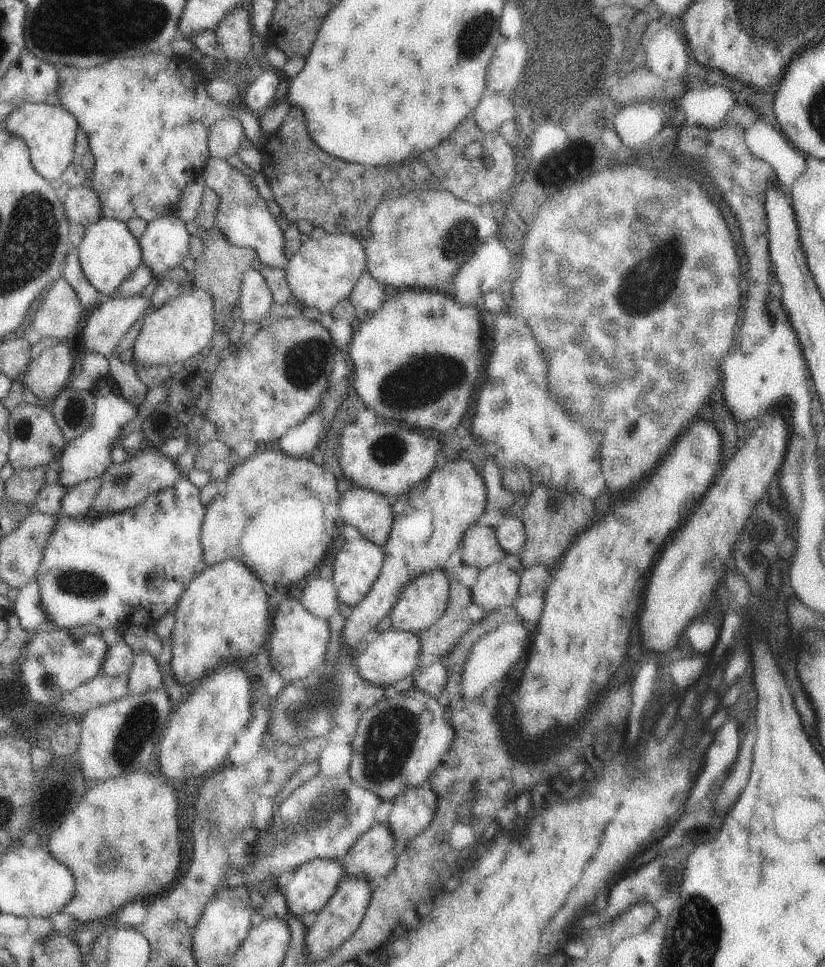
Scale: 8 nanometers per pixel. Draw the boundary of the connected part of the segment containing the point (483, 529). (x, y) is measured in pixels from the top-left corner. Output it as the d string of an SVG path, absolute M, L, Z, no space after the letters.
M477 522L466 529L460 546L463 563L479 569L488 568L506 556L496 540L495 529Z

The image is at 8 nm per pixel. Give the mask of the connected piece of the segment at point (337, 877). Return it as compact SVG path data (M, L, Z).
M311 860L296 869L282 888L290 915L310 920L332 898L345 876L339 861Z

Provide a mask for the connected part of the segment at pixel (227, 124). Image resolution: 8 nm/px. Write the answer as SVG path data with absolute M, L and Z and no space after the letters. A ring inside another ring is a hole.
M226 115L217 120L209 130L208 144L212 157L225 160L238 153L245 140L244 128L237 117Z

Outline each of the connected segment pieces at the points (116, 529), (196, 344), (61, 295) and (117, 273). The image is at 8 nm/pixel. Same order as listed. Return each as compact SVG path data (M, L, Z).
M178 479L174 486L151 494L144 502L96 522L59 515L56 530L48 539L36 580L46 623L56 624L57 629L64 629L70 634L80 633L84 626L96 626L101 631L116 628L124 632L131 626L154 625L177 606L182 593L206 568L201 543L204 515L201 489L189 479Z
M196 289L190 295L178 294L170 302L148 312L136 328L130 364L136 371L184 363L188 358L200 357L208 349L214 328L213 300L209 291Z
M61 276L44 293L40 310L27 327L25 338L31 345L46 338L66 341L66 336L78 326L82 310L76 292Z
M98 219L85 227L84 238L78 247L79 263L88 282L102 297L110 297L140 265L139 240L130 232L124 221Z

